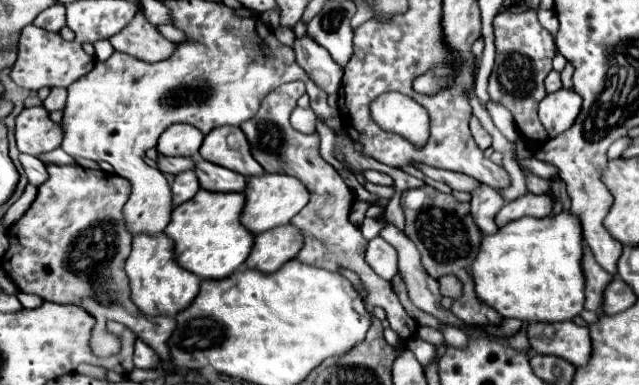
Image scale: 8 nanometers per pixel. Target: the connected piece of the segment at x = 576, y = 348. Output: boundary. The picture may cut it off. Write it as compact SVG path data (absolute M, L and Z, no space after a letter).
M555 322L555 324L529 324L529 342L535 354L551 354L571 362L575 368L585 366L593 352L591 336L587 326L577 326L575 322Z

